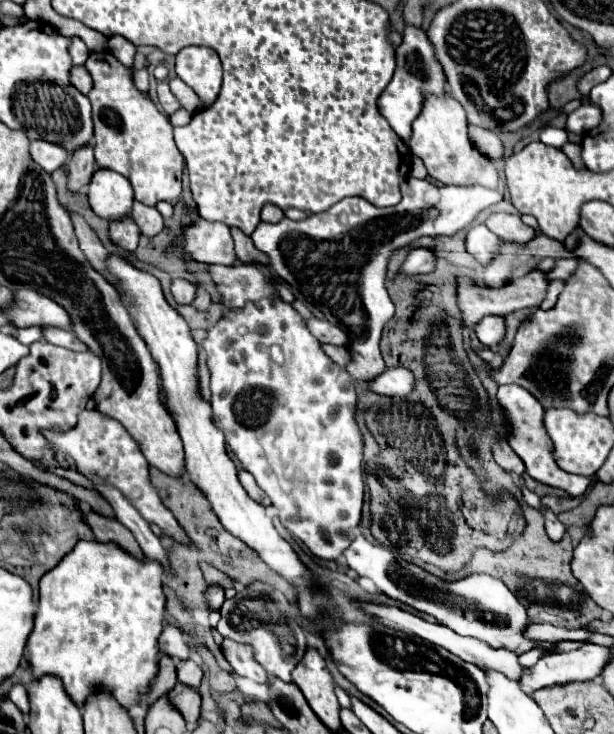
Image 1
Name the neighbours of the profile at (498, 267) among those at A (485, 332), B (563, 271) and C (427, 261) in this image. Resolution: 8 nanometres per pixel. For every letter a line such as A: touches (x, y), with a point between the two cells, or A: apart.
A: apart
B: touches (564, 257)
C: apart

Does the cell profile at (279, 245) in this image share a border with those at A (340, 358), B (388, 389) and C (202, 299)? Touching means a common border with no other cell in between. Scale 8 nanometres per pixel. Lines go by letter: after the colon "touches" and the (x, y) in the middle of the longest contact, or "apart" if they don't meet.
A: touches (348, 356)
B: touches (376, 375)
C: apart

